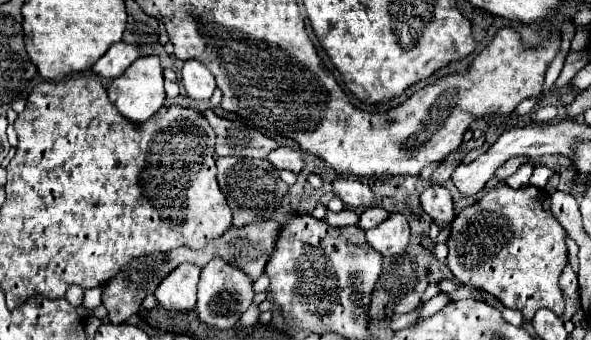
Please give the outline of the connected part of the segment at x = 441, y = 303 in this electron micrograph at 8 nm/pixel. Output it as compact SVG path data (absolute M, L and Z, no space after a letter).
M435 295L433 299L429 299L429 301L421 307L417 321L421 321L421 319L429 319L429 317L431 317L431 315L435 315L437 311L441 311L447 303L449 303L449 299L447 299L445 295Z

